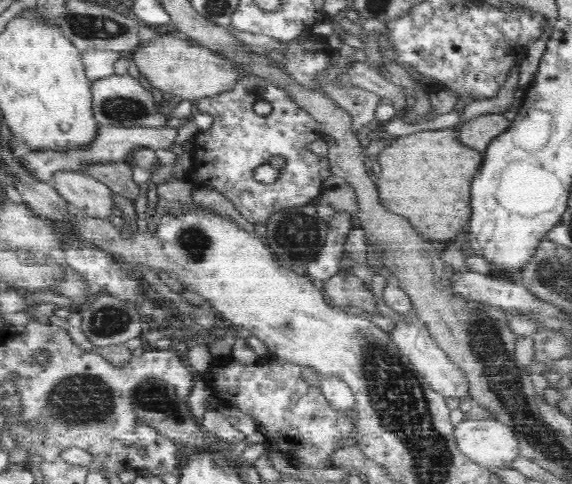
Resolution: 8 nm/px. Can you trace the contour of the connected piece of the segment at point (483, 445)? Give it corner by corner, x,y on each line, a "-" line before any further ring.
495,418
461,420
454,429
453,434
459,450
479,466
510,467
511,462
518,456
518,440
512,427
501,425

